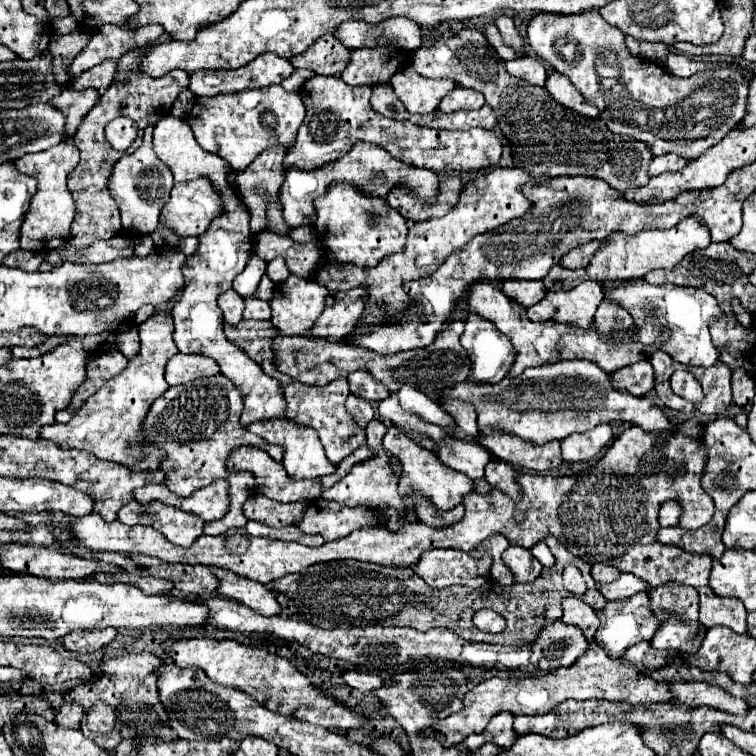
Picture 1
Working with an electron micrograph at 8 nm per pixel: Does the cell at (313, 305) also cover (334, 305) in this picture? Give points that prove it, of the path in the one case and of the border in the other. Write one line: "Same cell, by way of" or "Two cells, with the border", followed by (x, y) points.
Two cells, with the border (310, 331), (311, 328), (315, 325), (317, 318), (319, 318), (319, 316), (323, 313), (325, 307), (325, 300), (326, 297), (329, 295), (330, 291)

